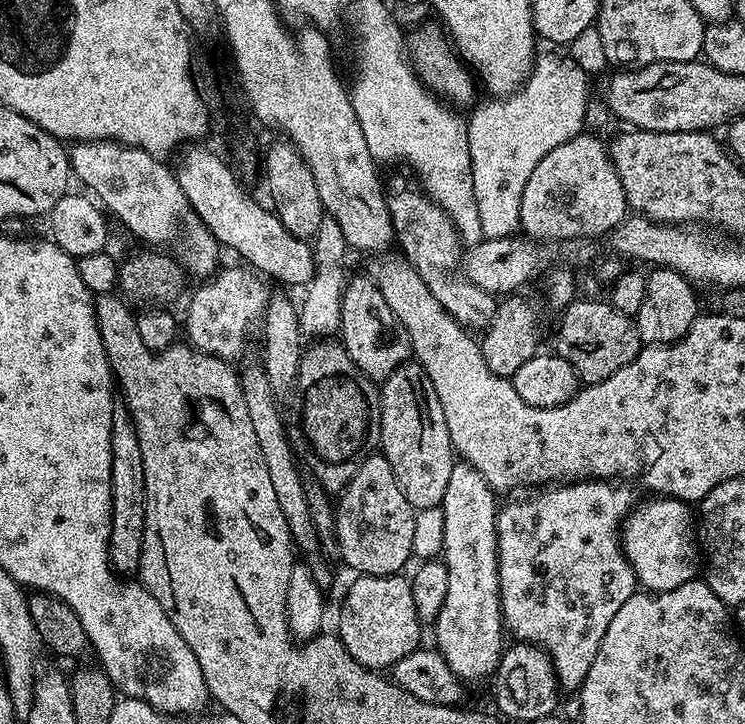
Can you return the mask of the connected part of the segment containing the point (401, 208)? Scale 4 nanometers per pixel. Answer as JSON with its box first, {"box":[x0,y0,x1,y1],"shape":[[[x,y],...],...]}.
{"box":[387,188,498,328],"shape":[[[400,188],[387,199],[395,243],[398,246],[400,243],[399,251],[412,263],[414,270],[418,270],[430,294],[442,302],[442,306],[460,323],[461,328],[487,328],[496,312],[498,300],[491,292],[471,284],[461,273],[462,245],[451,218],[420,190],[415,192],[412,188]]]}

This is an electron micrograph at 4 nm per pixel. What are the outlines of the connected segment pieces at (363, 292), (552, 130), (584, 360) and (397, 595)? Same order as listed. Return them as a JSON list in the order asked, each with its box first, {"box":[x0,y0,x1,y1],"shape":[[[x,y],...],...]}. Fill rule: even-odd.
[{"box":[338,274,412,382],"shape":[[[364,274],[353,280],[351,277],[342,289],[338,336],[358,370],[362,370],[373,382],[384,381],[397,366],[412,356],[412,343],[408,341],[402,322],[394,318],[394,310],[386,306],[386,298],[382,298],[376,283]]]},{"box":[467,54,588,239],"shape":[[[566,54],[537,55],[532,72],[518,89],[509,96],[490,98],[480,106],[475,105],[467,119],[467,142],[470,147],[471,178],[474,198],[478,204],[485,239],[515,235],[520,225],[522,190],[529,181],[535,166],[555,146],[568,142],[583,133],[586,126],[588,96],[588,74]]]},{"box":[555,299,642,385],"shape":[[[573,299],[559,313],[560,325],[556,328],[555,355],[566,358],[576,371],[577,381],[581,385],[597,384],[614,370],[622,370],[626,362],[630,362],[639,354],[642,347],[640,335],[636,329],[636,321],[631,316],[614,310],[611,304],[600,300]]]},{"box":[338,574,422,670],"shape":[[[400,574],[394,576],[357,575],[355,579],[356,581],[349,586],[348,593],[344,596],[344,605],[340,608],[340,629],[338,629],[340,641],[344,643],[348,653],[362,666],[373,670],[391,669],[393,664],[406,658],[406,654],[410,654],[422,644],[420,640],[422,621],[414,610],[411,583]]]}]

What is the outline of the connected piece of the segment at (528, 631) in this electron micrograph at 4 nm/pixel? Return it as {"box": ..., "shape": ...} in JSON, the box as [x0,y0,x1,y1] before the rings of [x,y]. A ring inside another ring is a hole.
{"box":[496,478,638,693],"shape":[[[593,478],[575,482],[557,482],[551,486],[540,486],[529,491],[521,500],[512,500],[508,505],[501,507],[496,513],[496,563],[500,569],[500,615],[503,619],[507,635],[513,641],[526,644],[537,644],[548,653],[556,671],[556,682],[561,689],[575,693],[584,684],[586,674],[598,654],[598,646],[602,642],[602,634],[606,634],[606,626],[618,614],[620,607],[638,591],[635,572],[630,562],[624,556],[621,548],[621,525],[634,508],[632,492],[627,483],[613,482]]]}

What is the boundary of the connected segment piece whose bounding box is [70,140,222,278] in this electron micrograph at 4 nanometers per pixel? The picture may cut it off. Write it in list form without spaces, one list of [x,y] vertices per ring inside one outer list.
[[[81,140],[70,148],[70,172],[85,184],[87,191],[109,213],[111,211],[134,235],[145,240],[145,245],[159,246],[174,257],[189,277],[211,278],[221,267],[220,252],[222,246],[210,234],[210,230],[198,218],[198,214],[190,206],[186,194],[182,194],[182,186],[178,186],[176,173],[171,167],[163,164],[159,155],[147,152],[131,144],[117,144],[115,140]]]

